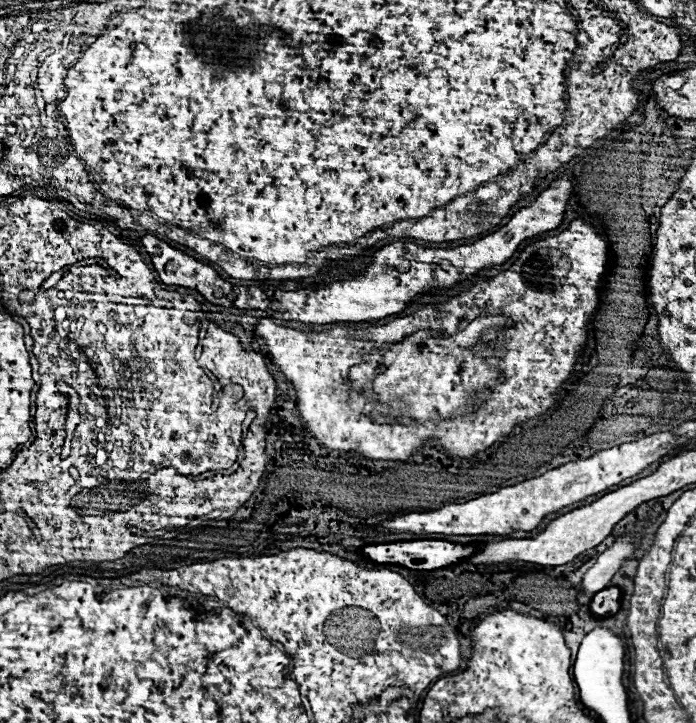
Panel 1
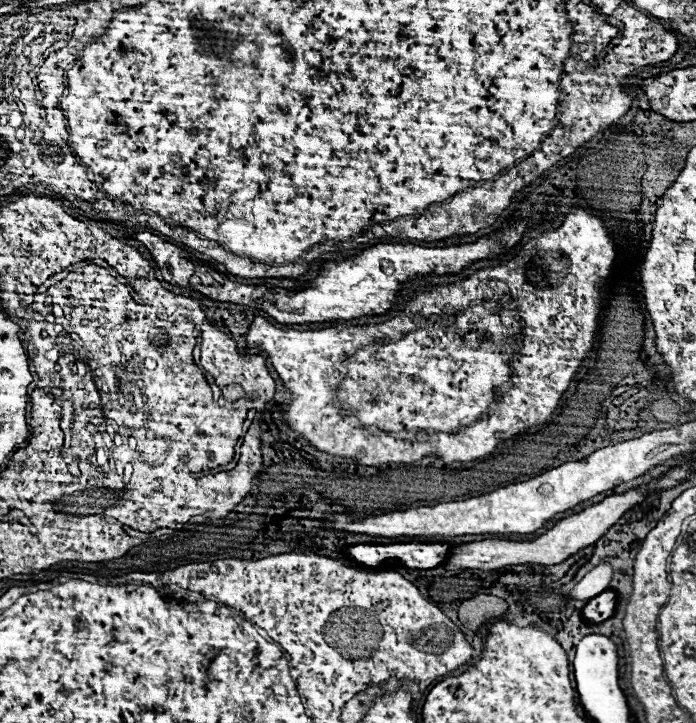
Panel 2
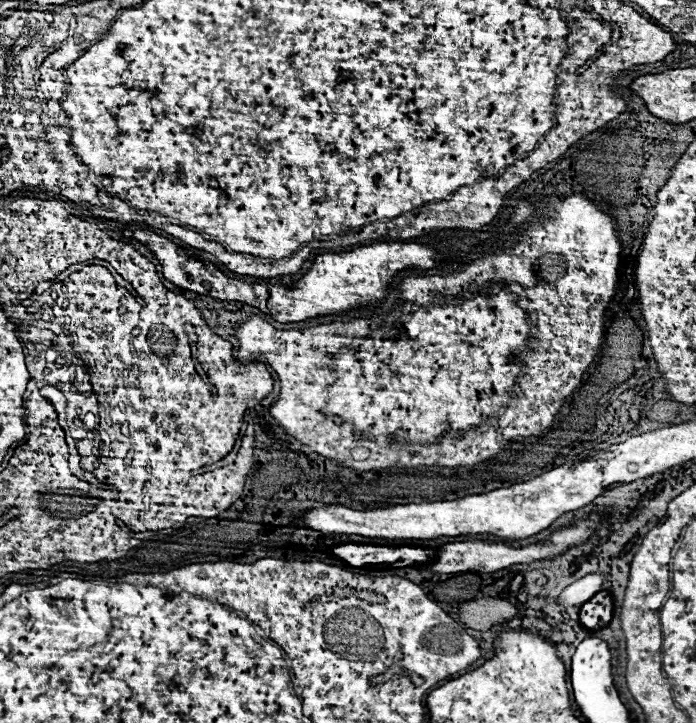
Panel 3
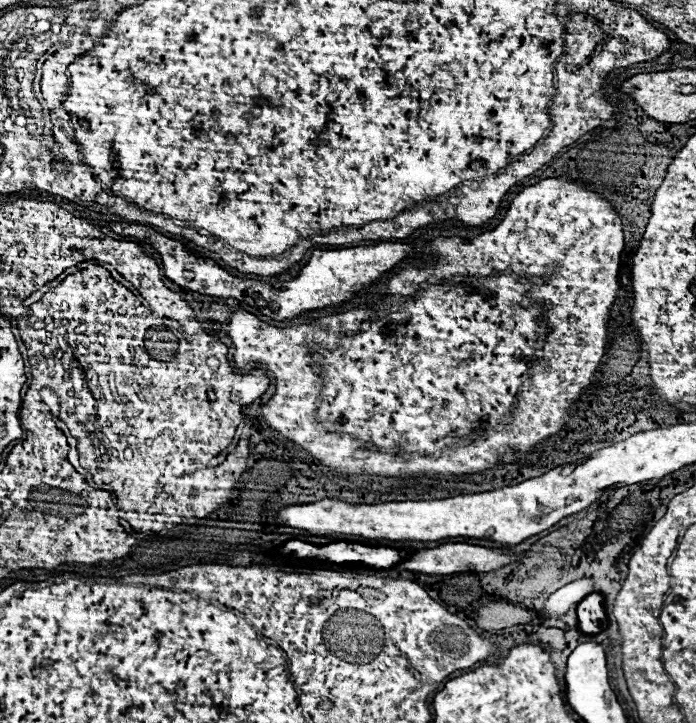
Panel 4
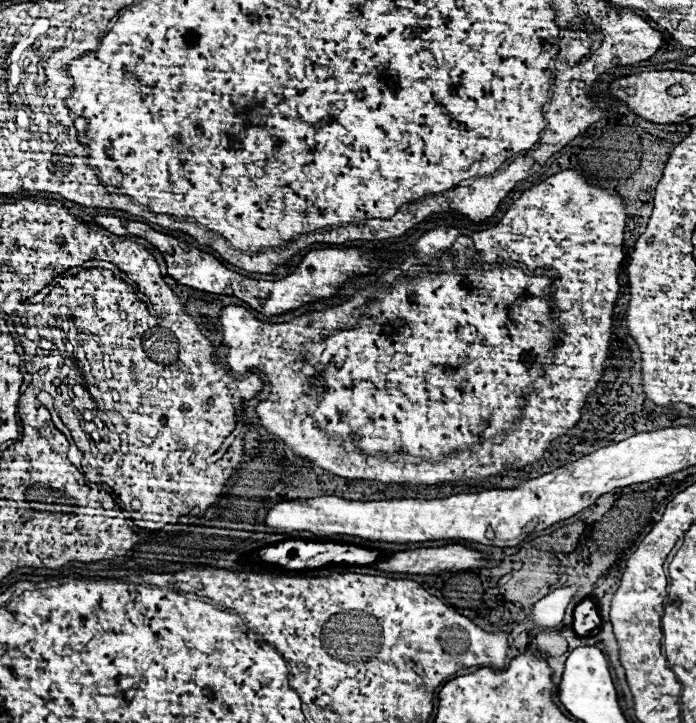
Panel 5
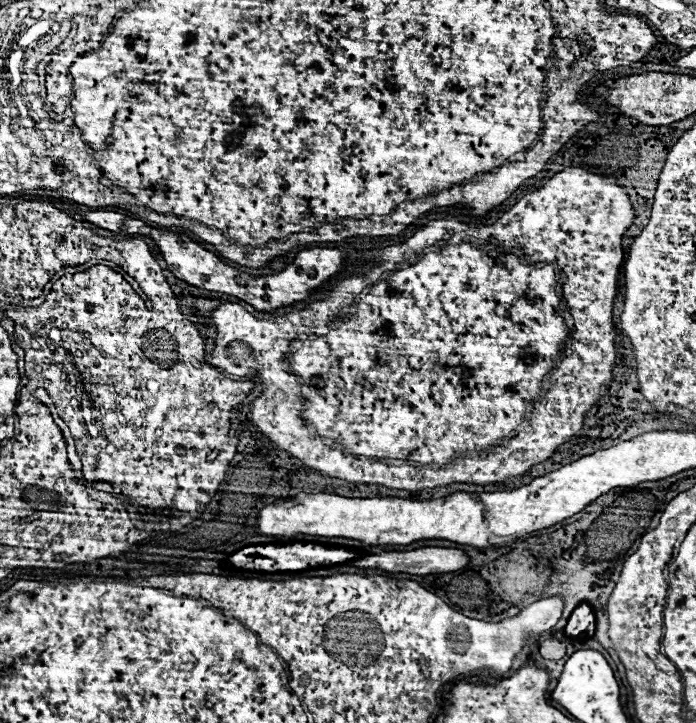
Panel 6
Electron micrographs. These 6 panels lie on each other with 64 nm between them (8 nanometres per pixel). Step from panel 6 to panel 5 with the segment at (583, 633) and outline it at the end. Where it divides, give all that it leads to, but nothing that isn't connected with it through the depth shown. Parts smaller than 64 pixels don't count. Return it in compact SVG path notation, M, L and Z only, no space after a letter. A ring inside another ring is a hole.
M592 598L582 600L576 608L574 608L574 622L572 622L572 630L578 636L596 636L600 632L600 614L598 614L598 604Z

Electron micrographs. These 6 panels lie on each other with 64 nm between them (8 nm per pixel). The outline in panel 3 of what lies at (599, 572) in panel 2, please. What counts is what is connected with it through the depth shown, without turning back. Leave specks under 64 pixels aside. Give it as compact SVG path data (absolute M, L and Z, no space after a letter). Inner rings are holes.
M588 574L580 580L576 580L574 584L566 586L556 596L554 602L560 604L560 606L580 606L600 590L602 590L602 576L600 574Z

